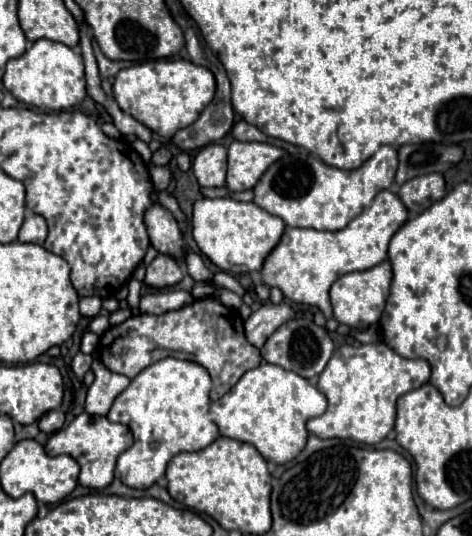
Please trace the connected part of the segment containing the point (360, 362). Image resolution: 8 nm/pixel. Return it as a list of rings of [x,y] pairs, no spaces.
[[[383,342],[341,346],[333,352],[317,382],[329,406],[325,414],[307,422],[307,430],[319,438],[349,438],[361,444],[377,444],[393,430],[397,398],[423,386],[429,376],[431,368],[427,360],[403,358]]]

